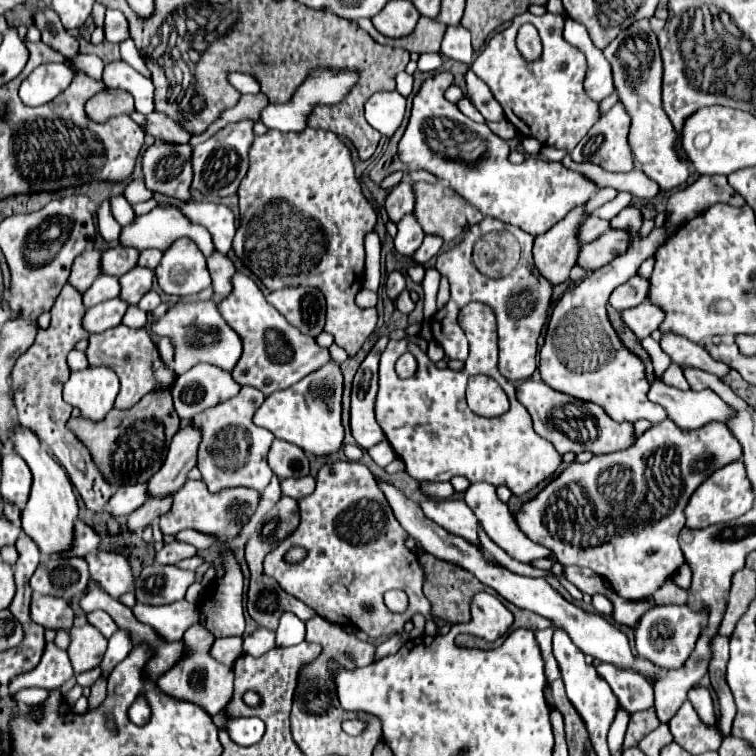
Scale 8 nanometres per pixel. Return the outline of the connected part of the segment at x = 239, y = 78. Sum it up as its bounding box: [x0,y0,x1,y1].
[229,72,259,94]

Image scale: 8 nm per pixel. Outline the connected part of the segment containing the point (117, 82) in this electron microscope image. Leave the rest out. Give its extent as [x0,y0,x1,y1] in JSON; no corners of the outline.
[105,62,153,114]

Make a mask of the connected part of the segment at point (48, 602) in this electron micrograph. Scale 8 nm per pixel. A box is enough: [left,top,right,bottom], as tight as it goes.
[31,596,73,630]

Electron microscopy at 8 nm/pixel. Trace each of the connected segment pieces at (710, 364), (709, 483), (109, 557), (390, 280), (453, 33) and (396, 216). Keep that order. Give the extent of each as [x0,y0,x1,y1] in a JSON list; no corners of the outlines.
[[661,334,729,376],[685,460,755,528],[85,550,133,598],[385,272,405,300],[441,24,473,66],[385,180,415,224]]

